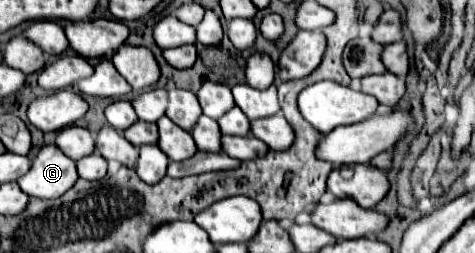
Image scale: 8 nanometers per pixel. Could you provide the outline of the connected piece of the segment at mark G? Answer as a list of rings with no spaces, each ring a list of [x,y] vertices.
[[[52,144],[40,150],[30,172],[18,180],[18,186],[22,186],[22,190],[34,198],[52,200],[68,192],[76,180],[76,162]]]

